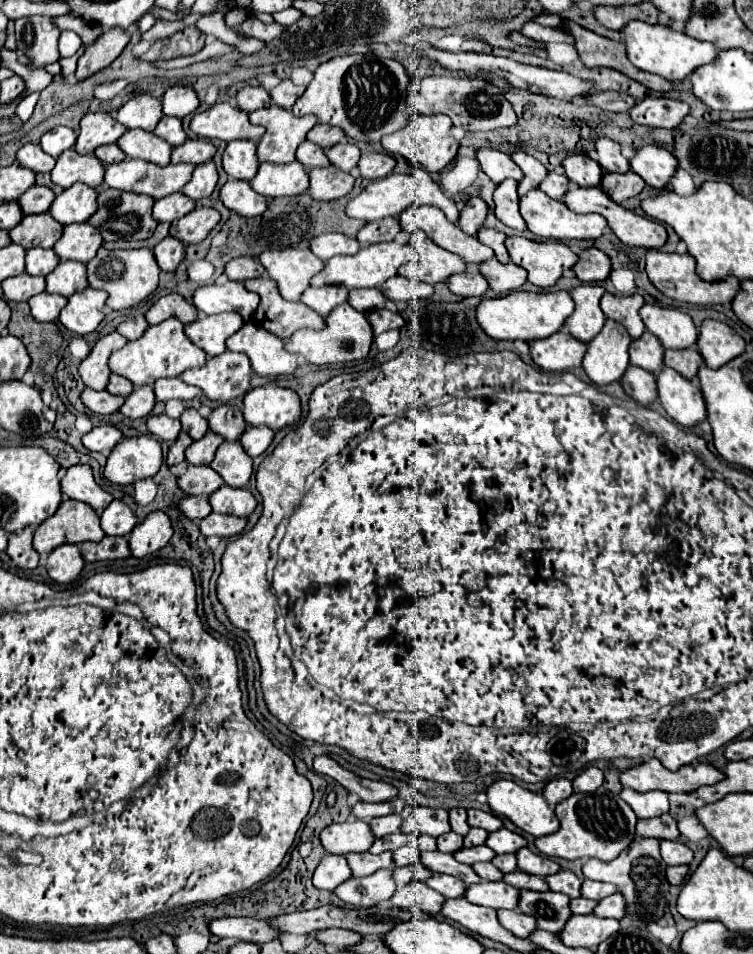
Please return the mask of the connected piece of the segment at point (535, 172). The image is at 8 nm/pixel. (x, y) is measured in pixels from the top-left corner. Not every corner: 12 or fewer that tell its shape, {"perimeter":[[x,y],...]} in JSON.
{"perimeter":[[524,151],[510,157],[524,173],[518,195],[536,189],[546,167]]}

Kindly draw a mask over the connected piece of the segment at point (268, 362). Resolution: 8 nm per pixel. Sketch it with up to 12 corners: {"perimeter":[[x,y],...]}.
{"perimeter":[[244,323],[226,347],[248,355],[258,375],[290,375],[298,357],[284,341]]}

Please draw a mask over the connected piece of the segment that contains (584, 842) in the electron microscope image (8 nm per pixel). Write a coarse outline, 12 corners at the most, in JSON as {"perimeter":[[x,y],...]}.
{"perimeter":[[604,787],[572,793],[560,829],[536,839],[546,857],[612,861],[638,819]]}

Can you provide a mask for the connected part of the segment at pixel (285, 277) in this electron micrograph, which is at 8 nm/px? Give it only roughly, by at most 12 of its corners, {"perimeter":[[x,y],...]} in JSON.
{"perimeter":[[270,249],[256,259],[298,301],[324,261],[308,249]]}

